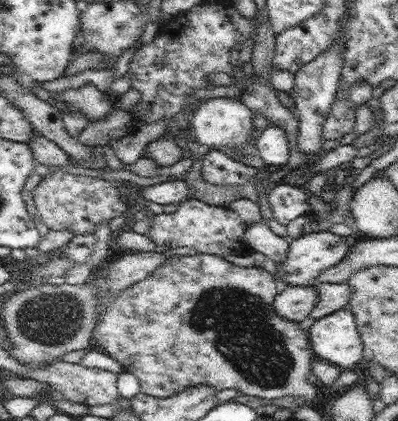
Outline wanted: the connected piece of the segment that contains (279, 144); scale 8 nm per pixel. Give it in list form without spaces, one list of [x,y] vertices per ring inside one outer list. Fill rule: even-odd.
[[[268,124],[266,130],[260,132],[256,140],[256,154],[262,158],[266,166],[288,166],[290,158],[290,146],[288,146],[288,136],[284,128]]]

